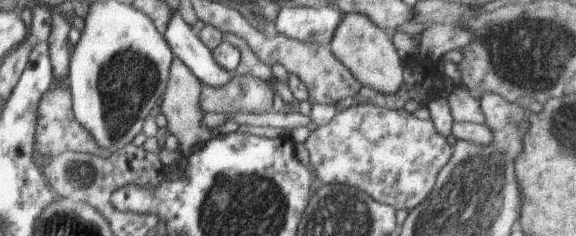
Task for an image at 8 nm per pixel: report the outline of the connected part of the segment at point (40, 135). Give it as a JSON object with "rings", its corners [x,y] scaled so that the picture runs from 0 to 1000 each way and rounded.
{"rings":[[[115,356],[92,364],[69,436],[69,530],[64,534],[64,640],[75,669],[101,669],[113,644],[168,657],[181,669],[194,648],[175,631],[168,593],[139,525],[125,458],[125,390]]]}

